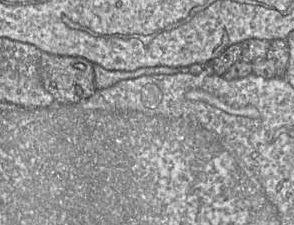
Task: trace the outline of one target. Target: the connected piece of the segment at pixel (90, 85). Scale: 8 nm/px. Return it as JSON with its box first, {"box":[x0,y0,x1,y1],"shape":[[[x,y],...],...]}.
{"box":[40,53,96,105],"shape":[[[42,53],[40,78],[44,89],[54,97],[55,104],[72,105],[96,92],[94,66],[94,63],[82,57]]]}

